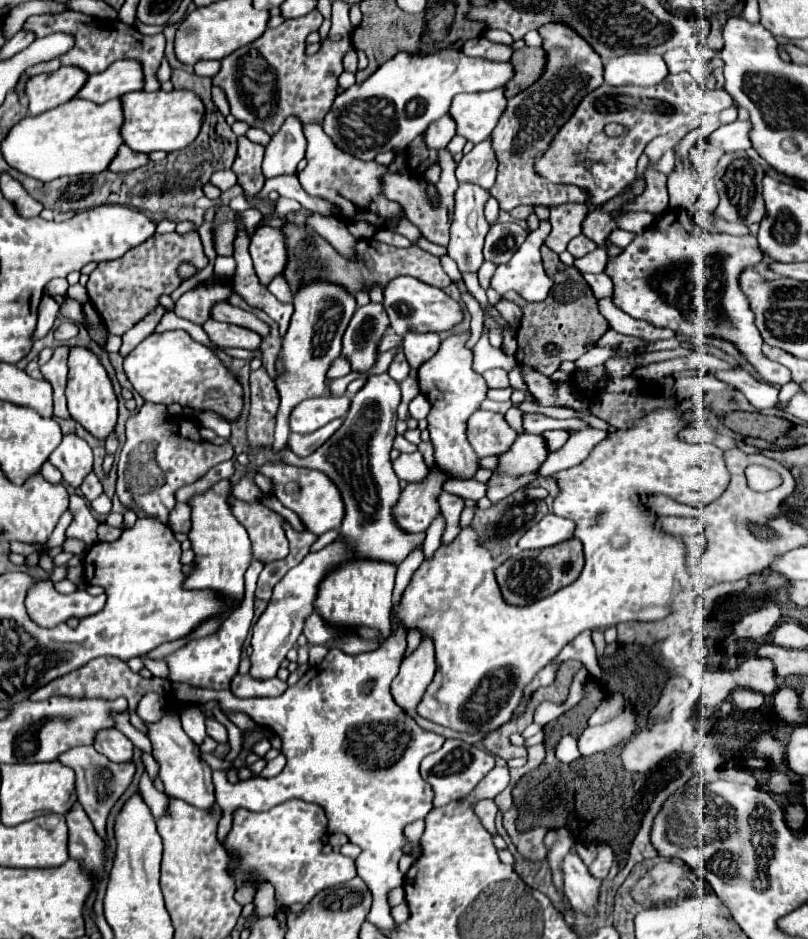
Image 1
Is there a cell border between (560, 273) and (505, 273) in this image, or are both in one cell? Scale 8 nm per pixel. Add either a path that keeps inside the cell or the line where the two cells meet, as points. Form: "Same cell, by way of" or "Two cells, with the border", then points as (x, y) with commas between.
Two cells, with the border (541, 301), (547, 298), (549, 291), (554, 285), (554, 281), (546, 274), (543, 267), (541, 257), (542, 246)

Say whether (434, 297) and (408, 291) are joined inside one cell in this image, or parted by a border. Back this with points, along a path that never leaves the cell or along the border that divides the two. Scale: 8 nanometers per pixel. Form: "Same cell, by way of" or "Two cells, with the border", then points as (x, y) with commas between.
Same cell, by way of (408, 294)

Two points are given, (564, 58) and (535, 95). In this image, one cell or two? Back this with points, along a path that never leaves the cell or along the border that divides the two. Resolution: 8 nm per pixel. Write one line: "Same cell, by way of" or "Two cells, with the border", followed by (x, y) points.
Same cell, by way of (556, 79)

